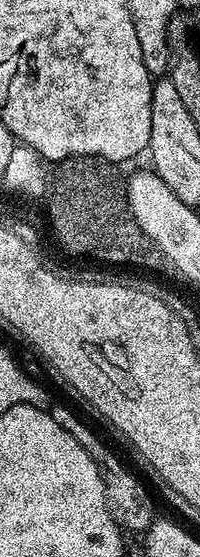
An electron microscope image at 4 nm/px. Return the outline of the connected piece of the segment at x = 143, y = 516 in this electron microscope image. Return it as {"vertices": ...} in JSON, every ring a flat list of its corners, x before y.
{"vertices":[[60,403,56,408,53,406,50,413,54,417,54,421,58,421,58,425,62,425,62,429,66,429,74,437,78,437,81,445,92,454,94,461,100,470,100,476,104,482,104,492,106,493,106,509,110,509,110,517,114,517,114,521,125,532,137,531,143,533,147,531,148,526,152,524,152,520,157,518,158,511,152,504,152,495,144,488,144,483,136,475,131,475,124,468,124,463,67,407,66,404]]}

